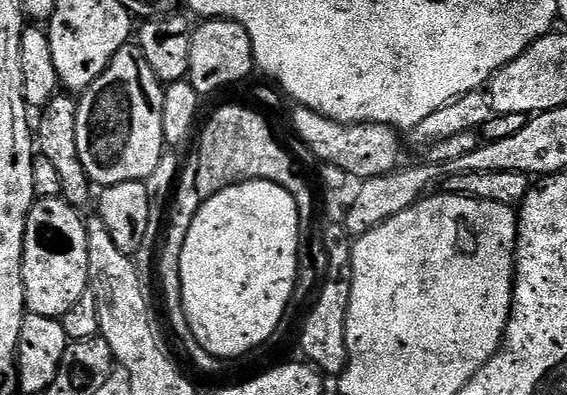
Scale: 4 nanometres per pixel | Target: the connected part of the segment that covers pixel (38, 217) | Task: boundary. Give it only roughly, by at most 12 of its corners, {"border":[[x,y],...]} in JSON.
{"border":[[37,198],[22,281],[33,315],[63,320],[89,290],[86,223]]}

